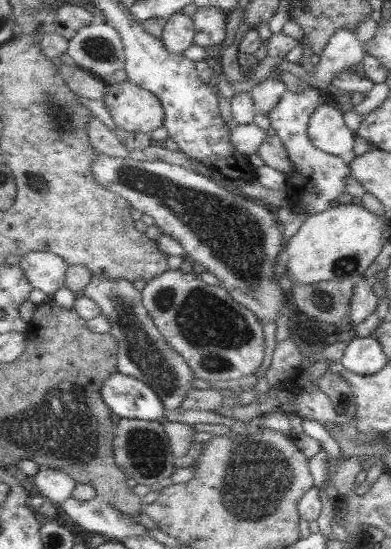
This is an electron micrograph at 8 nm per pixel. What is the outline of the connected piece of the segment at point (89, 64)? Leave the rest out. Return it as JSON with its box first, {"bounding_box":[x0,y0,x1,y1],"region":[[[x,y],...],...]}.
{"bounding_box":[67,21,127,84],"region":[[[96,21],[79,30],[77,37],[70,41],[67,53],[79,67],[91,70],[108,84],[114,84],[113,74],[127,64],[124,47],[117,29]]]}

